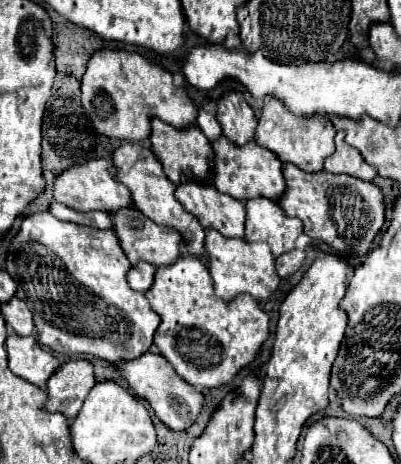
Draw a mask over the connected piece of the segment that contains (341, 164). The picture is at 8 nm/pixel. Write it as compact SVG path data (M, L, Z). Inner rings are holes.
M342 131L336 133L336 153L326 159L324 171L328 171L328 173L346 173L346 175L352 175L352 177L358 177L358 179L366 179L366 181L372 181L378 175L376 169L370 167L362 159L358 149L350 147L344 141L344 133Z

